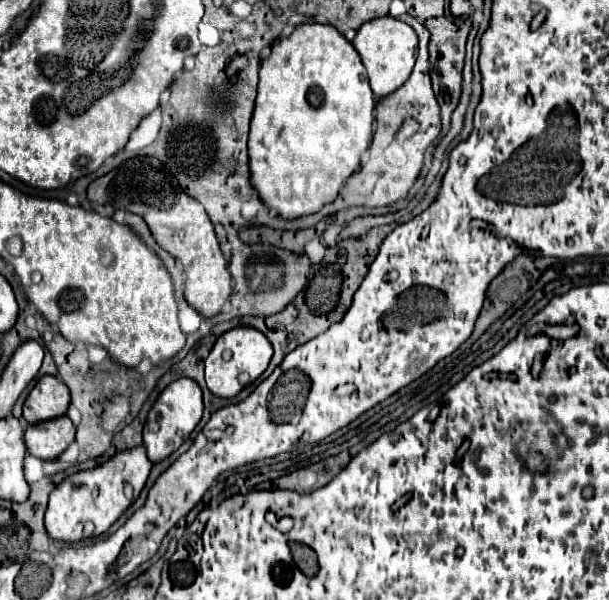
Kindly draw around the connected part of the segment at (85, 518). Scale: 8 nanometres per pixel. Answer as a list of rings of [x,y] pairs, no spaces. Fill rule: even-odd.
[[[134,446],[130,450],[120,450],[104,464],[98,464],[90,470],[80,470],[76,474],[66,476],[50,494],[48,510],[46,510],[46,528],[48,534],[56,540],[78,542],[84,538],[84,524],[94,522],[96,536],[106,532],[122,512],[138,498],[140,490],[146,484],[152,462],[146,456],[144,446]]]

